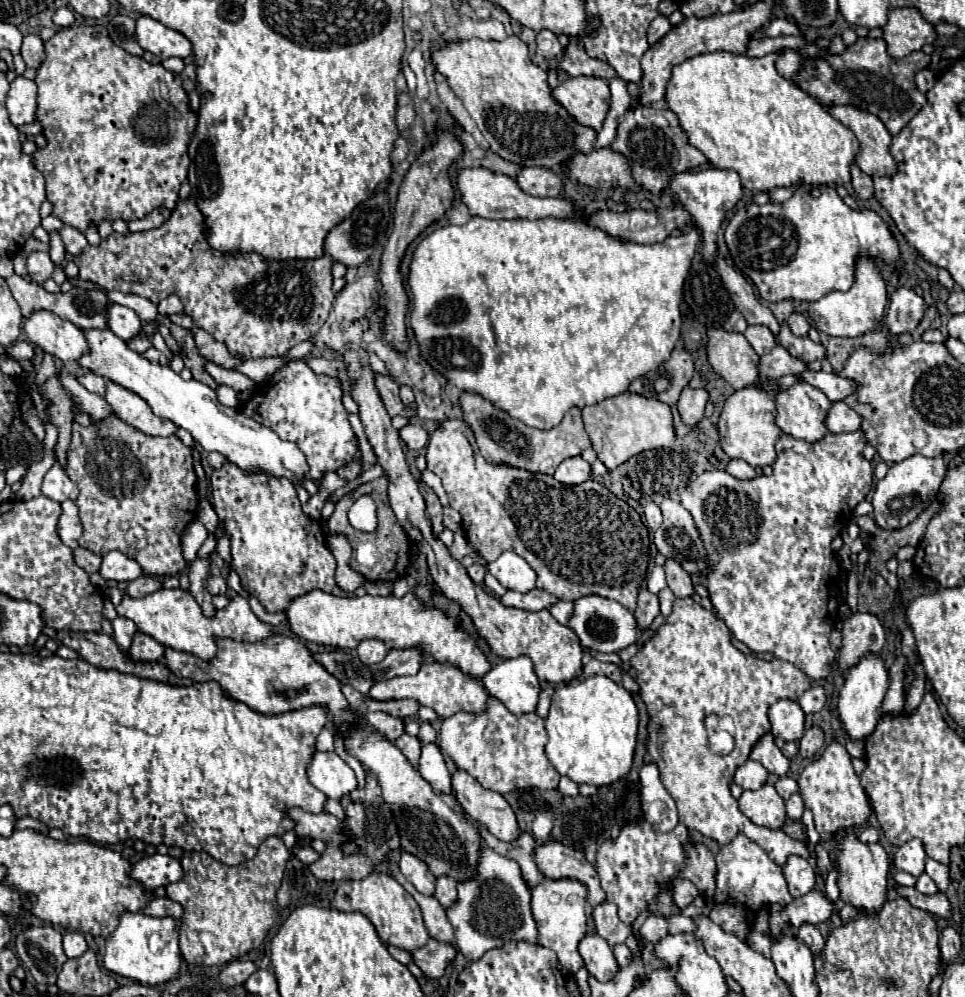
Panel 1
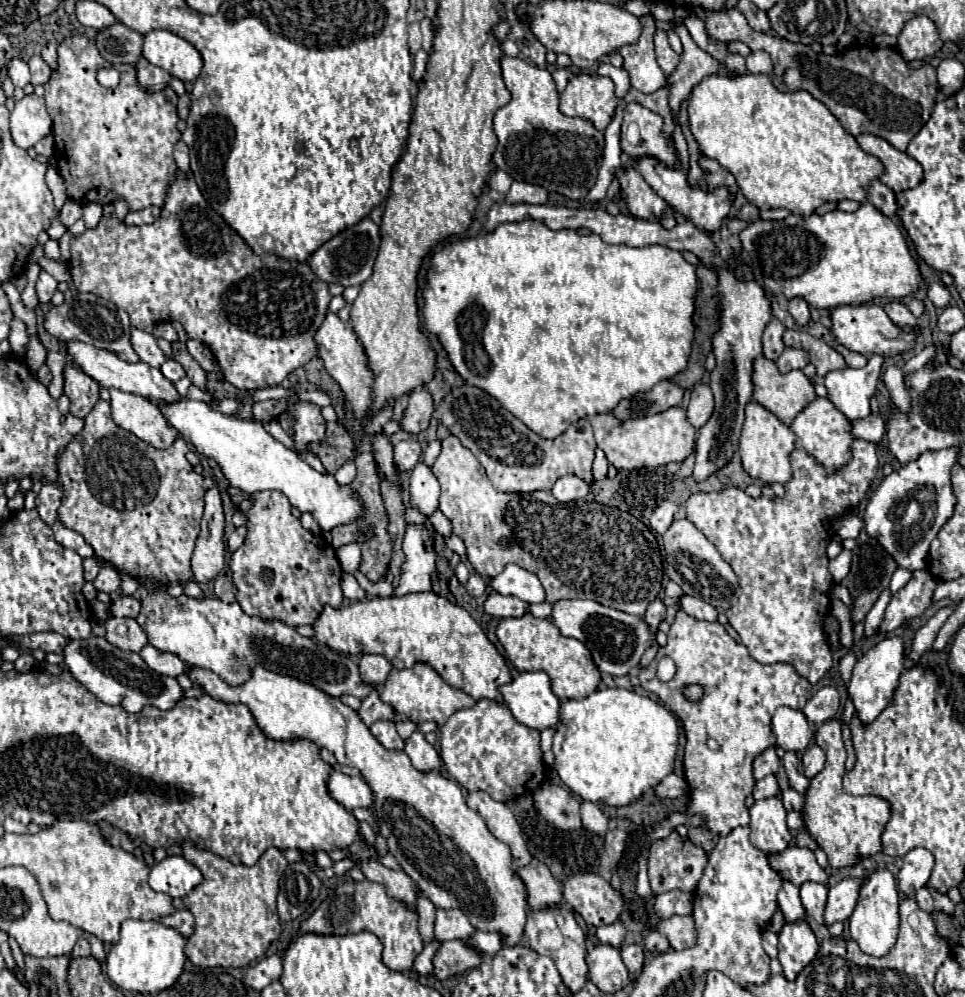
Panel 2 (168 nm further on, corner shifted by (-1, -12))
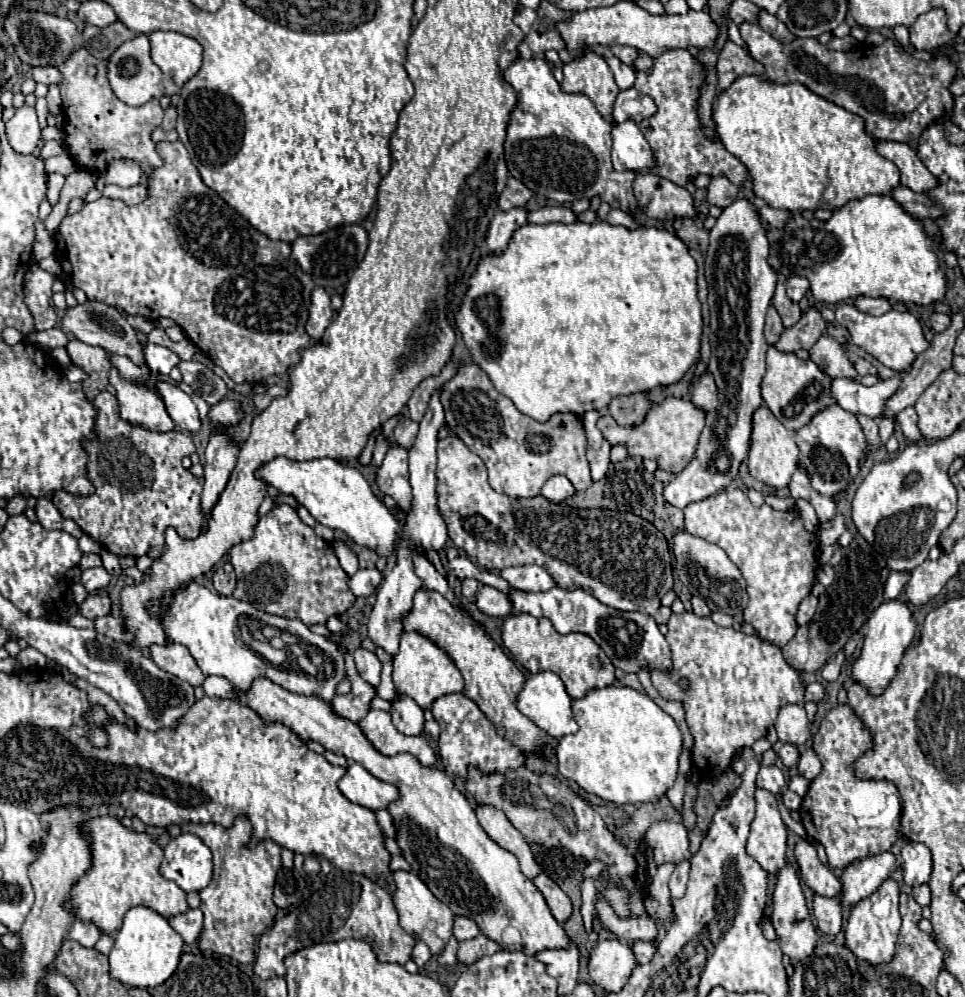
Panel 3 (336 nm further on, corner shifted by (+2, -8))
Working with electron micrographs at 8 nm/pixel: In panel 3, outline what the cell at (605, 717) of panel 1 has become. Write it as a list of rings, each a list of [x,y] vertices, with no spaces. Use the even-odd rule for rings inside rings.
[[[628,686],[594,688],[584,698],[572,700],[578,732],[562,736],[556,746],[558,770],[564,778],[576,782],[588,794],[596,794],[612,804],[654,802],[668,792],[678,776],[678,756],[682,750],[682,734],[676,722],[644,692]]]

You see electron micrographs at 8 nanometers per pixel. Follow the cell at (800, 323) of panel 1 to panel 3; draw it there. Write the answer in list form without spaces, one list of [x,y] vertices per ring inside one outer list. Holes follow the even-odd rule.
[[[792,276],[786,280],[786,294],[792,302],[800,302],[804,298],[804,294],[808,292],[808,280],[800,278],[800,276]]]

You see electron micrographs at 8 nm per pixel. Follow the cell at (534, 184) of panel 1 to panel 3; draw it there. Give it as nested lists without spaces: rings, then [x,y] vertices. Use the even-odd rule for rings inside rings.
[[[510,176],[506,188],[502,190],[502,194],[498,198],[498,204],[500,204],[502,210],[508,210],[508,208],[514,208],[514,206],[526,206],[526,202],[530,198],[532,198],[532,190]]]

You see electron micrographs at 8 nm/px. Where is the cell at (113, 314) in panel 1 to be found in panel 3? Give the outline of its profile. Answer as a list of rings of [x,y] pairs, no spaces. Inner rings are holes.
[[[142,340],[142,350],[144,350],[144,360],[146,360],[146,364],[152,368],[152,370],[156,370],[156,372],[160,372],[160,374],[170,374],[170,370],[180,362],[180,358],[174,354],[174,352],[170,352],[168,348],[164,348],[164,346],[158,346],[158,344],[152,344],[152,342],[148,342],[148,340]]]

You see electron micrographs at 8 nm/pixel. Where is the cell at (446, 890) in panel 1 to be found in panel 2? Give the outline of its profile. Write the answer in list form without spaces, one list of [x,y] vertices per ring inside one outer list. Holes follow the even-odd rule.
[[[437,908],[435,920],[435,940],[467,940],[475,928],[469,924],[461,910],[441,910]]]

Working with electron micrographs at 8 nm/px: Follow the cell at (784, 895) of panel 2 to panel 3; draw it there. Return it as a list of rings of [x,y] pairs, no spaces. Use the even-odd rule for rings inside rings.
[[[756,790],[756,816],[750,826],[748,854],[772,874],[786,866],[787,827],[778,810],[778,798],[768,790]]]

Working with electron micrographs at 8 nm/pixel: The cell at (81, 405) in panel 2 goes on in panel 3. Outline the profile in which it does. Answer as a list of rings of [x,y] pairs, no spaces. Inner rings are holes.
[[[70,340],[66,350],[70,354],[72,364],[86,372],[86,378],[82,380],[86,400],[94,400],[96,394],[100,390],[106,390],[108,386],[108,372],[110,372],[108,352],[102,348],[94,348],[84,342],[78,342],[78,340]]]

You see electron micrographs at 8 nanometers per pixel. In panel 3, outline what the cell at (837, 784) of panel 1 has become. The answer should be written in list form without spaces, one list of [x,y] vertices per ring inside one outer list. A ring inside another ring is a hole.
[[[850,706],[832,708],[814,734],[814,750],[822,760],[822,772],[810,782],[810,790],[800,806],[800,820],[816,842],[826,848],[832,868],[846,868],[854,860],[882,854],[898,840],[900,794],[892,782],[868,782],[852,776],[852,762],[868,748],[870,734],[854,716]]]

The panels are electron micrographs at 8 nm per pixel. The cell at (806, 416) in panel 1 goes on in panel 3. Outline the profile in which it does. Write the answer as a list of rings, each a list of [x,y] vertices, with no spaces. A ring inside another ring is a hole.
[[[834,404],[814,414],[814,418],[802,426],[802,430],[796,430],[796,444],[800,448],[800,464],[806,466],[812,488],[824,496],[834,496],[858,476],[858,462],[860,454],[864,452],[866,438],[856,416]]]

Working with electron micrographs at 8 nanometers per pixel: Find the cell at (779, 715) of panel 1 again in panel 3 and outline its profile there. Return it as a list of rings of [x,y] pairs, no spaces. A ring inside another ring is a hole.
[[[800,704],[782,706],[778,718],[774,722],[780,742],[788,742],[794,746],[802,746],[810,738],[810,720],[806,718],[806,710]]]

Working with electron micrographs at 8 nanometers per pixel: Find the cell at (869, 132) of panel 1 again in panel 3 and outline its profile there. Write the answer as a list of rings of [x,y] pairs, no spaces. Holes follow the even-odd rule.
[[[876,142],[876,150],[880,156],[894,162],[900,170],[900,184],[914,190],[914,192],[926,192],[936,186],[936,178],[928,172],[928,168],[920,162],[916,152],[902,142]]]

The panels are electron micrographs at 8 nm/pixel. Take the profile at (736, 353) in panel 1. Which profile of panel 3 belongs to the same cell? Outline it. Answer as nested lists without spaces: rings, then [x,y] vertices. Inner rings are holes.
[[[774,346],[768,348],[766,354],[766,374],[762,378],[762,400],[772,410],[772,414],[790,430],[798,430],[810,422],[810,418],[834,404],[830,398],[830,378],[818,370],[812,360],[798,360],[794,354],[782,354]],[[806,396],[806,398],[804,398]],[[802,400],[804,408],[788,408],[792,402]]]

